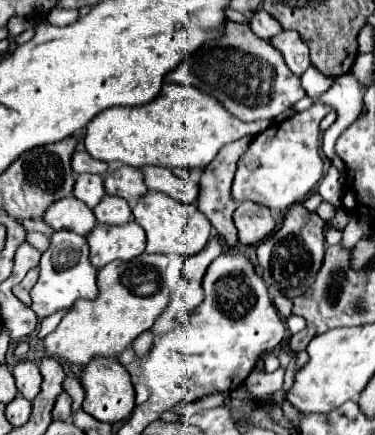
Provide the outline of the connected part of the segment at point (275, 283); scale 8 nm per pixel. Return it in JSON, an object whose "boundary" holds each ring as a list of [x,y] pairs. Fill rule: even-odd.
{"boundary":[[[303,203],[293,205],[281,223],[281,229],[275,235],[267,237],[257,247],[257,259],[263,271],[263,279],[269,287],[281,291],[281,295],[293,299],[303,295],[315,281],[315,275],[321,267],[325,253],[325,237],[323,237],[323,219],[317,213],[311,213],[303,207]]]}

